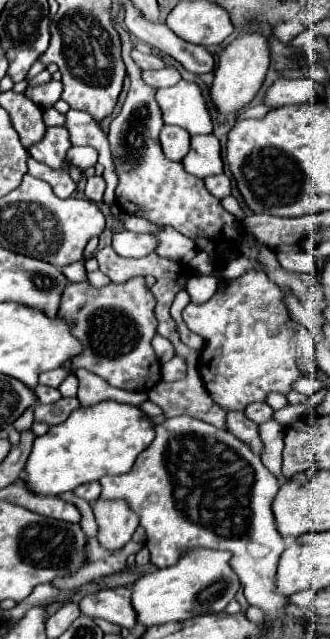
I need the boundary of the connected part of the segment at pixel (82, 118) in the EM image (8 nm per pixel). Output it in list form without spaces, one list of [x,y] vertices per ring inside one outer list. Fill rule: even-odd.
[[[69,109],[67,111],[67,131],[71,135],[71,143],[73,145],[91,145],[99,151],[99,159],[101,165],[105,167],[105,181],[107,181],[107,189],[105,189],[105,203],[111,205],[115,203],[115,187],[117,187],[117,177],[113,171],[113,161],[111,161],[111,153],[109,153],[109,141],[107,141],[107,133],[103,131],[101,123],[95,121],[89,113],[77,111],[77,109]]]

